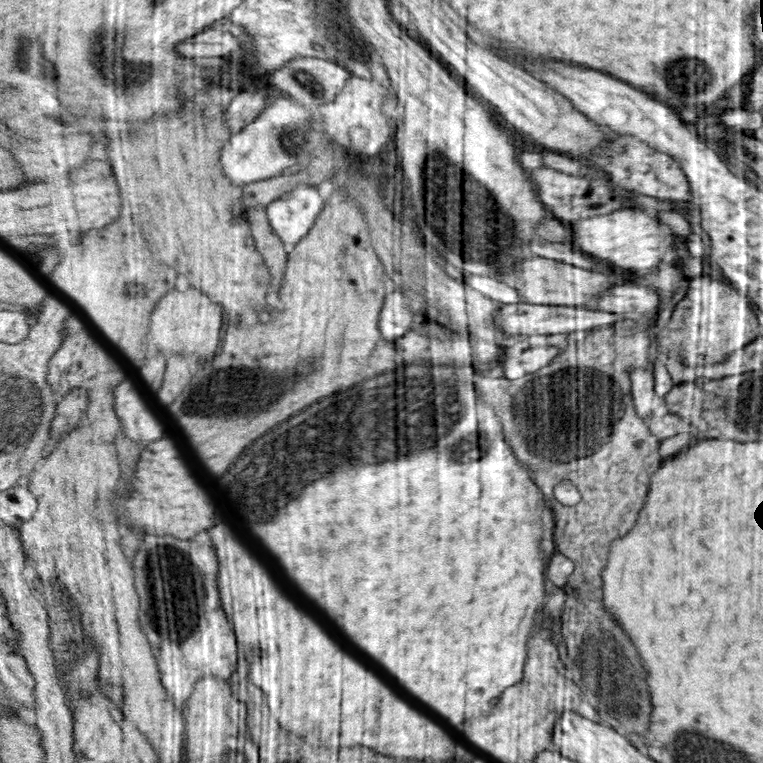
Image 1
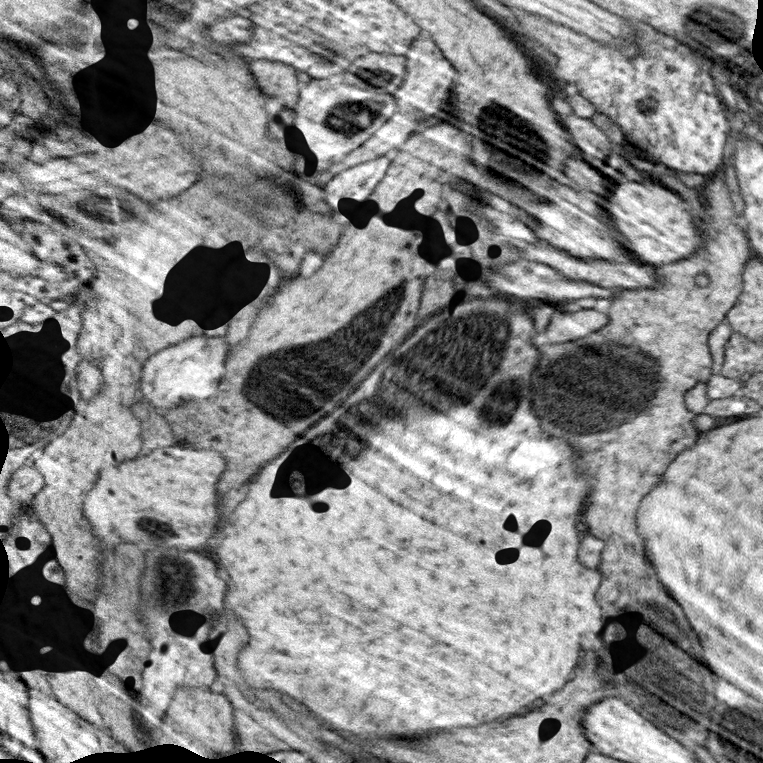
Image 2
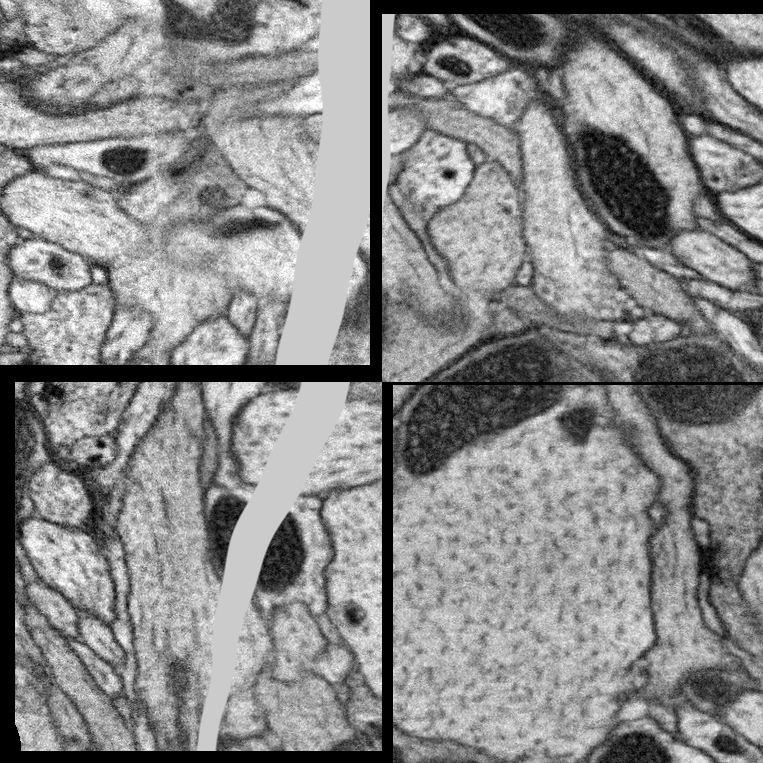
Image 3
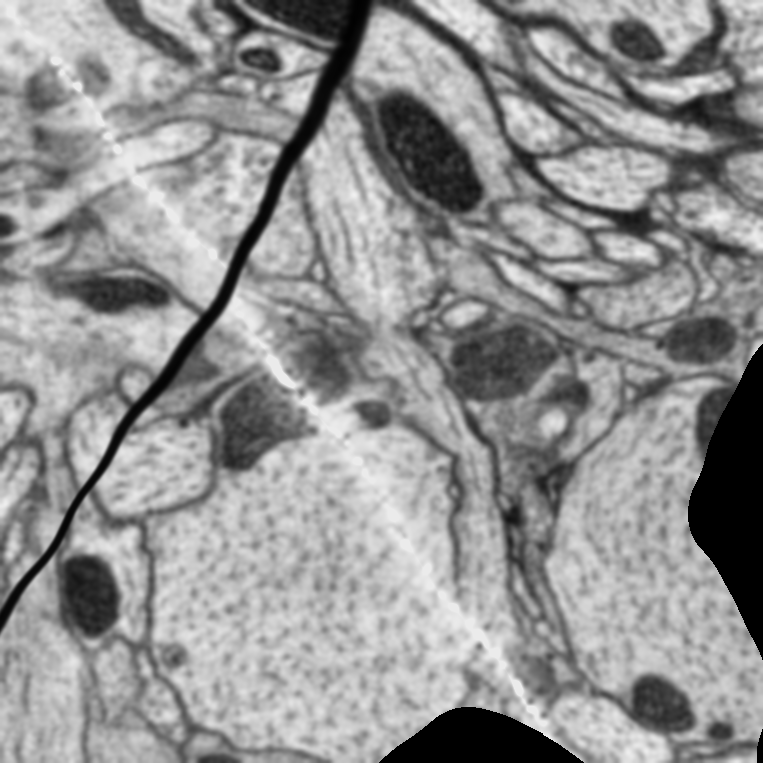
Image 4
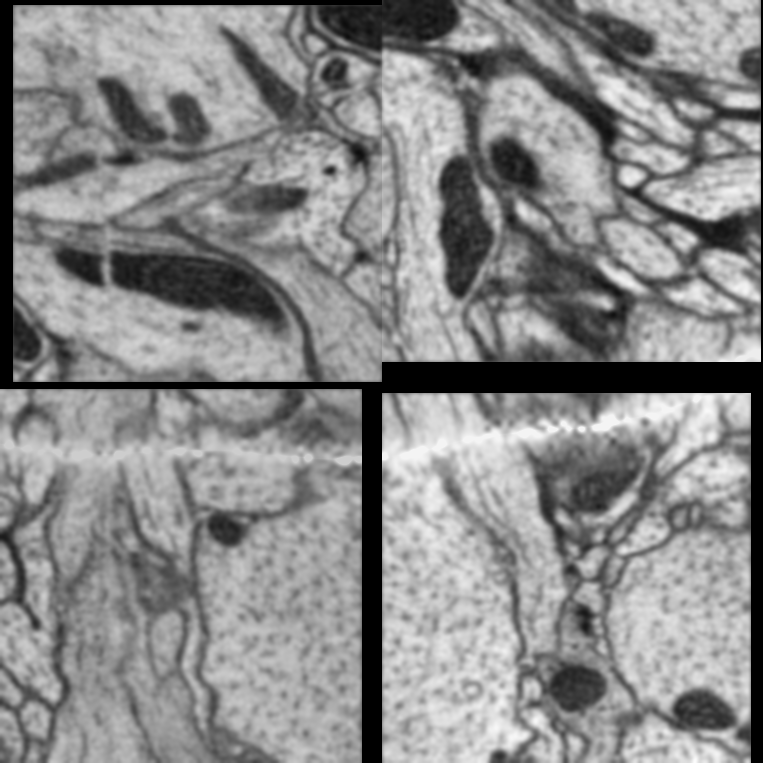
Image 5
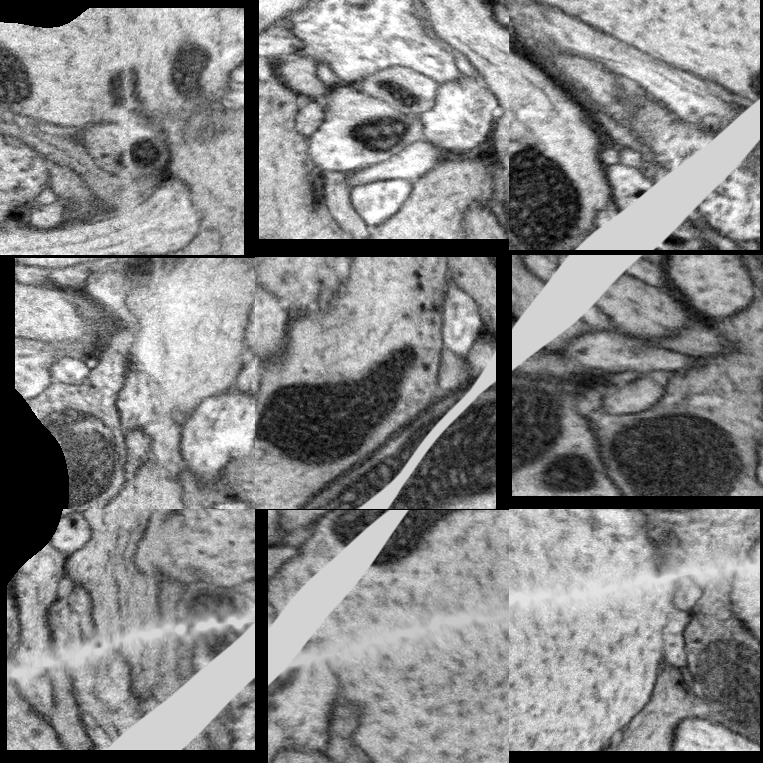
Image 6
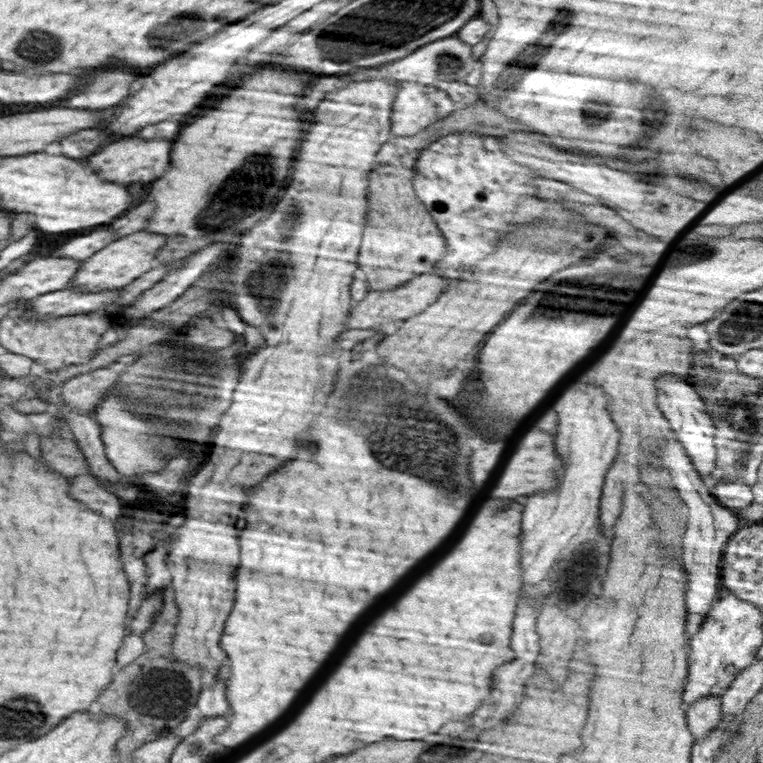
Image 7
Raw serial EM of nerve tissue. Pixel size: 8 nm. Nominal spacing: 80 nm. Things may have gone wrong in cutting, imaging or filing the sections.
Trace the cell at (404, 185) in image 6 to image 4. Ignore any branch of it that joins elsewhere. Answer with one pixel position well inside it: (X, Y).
(236, 186)

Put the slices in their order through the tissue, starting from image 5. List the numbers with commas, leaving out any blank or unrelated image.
5, 7, 4, 3, 1, 6, 2

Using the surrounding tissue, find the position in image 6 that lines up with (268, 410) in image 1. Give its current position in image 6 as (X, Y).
(346, 445)

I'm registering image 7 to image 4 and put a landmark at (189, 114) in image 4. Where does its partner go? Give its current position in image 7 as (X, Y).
(507, 126)

